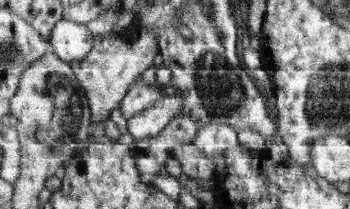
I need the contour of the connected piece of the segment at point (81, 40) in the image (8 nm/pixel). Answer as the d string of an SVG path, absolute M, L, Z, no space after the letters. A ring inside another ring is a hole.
M63 18L50 35L52 51L72 63L84 59L95 47L96 36L87 24Z

